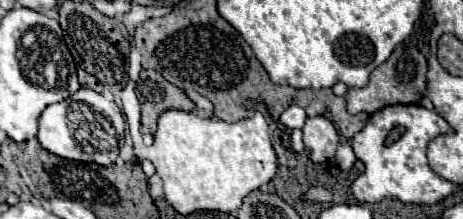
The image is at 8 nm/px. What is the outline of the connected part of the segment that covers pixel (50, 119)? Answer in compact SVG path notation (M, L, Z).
M81 88L75 94L71 94L67 100L61 100L43 110L39 118L37 138L43 148L61 158L111 166L117 160L119 148L123 144L123 134L125 134L123 126L125 120L115 102L103 98L99 92Z

